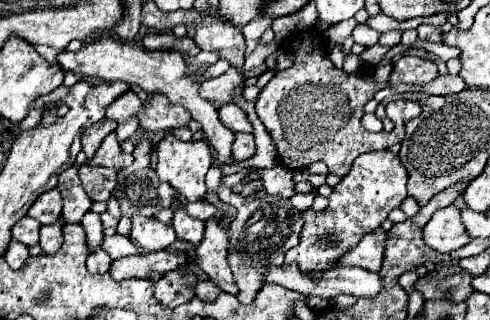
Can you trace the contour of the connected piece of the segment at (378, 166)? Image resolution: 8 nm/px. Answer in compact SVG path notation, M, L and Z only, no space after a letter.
M388 149L370 151L356 157L350 173L332 189L328 207L322 211L306 209L302 213L304 229L300 233L300 243L286 253L284 263L296 263L302 273L320 281L326 271L338 267L342 255L354 249L354 245L358 245L366 233L380 229L382 221L388 219L388 213L400 207L406 197L406 181L406 169L402 167L398 155Z

